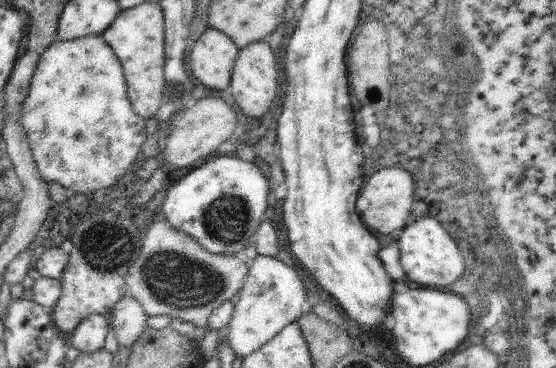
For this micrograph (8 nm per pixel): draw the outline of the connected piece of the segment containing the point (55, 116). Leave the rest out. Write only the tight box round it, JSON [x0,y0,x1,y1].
[21,35,148,193]

